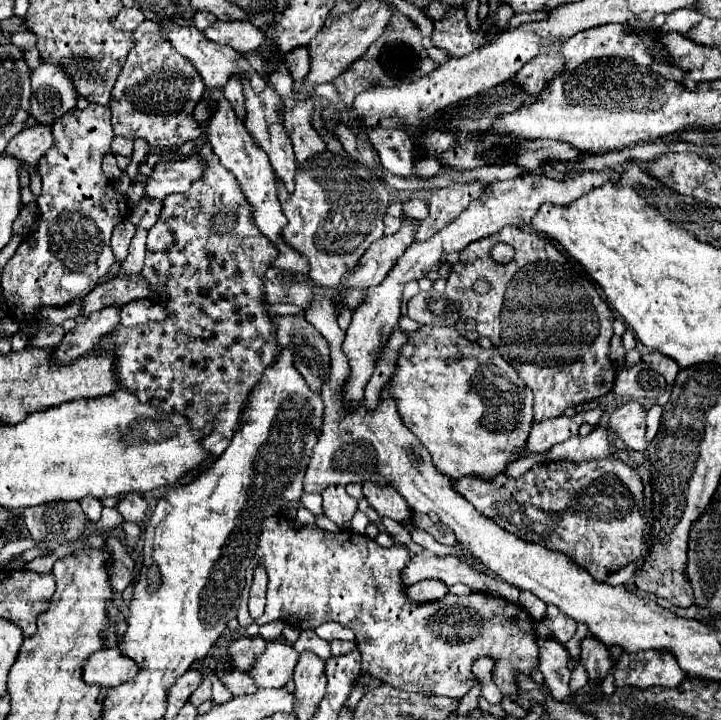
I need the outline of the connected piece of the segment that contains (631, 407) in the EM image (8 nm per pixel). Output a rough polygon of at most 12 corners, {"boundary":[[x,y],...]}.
{"boundary":[[628,401],[608,427],[628,449],[646,451],[646,409]]}

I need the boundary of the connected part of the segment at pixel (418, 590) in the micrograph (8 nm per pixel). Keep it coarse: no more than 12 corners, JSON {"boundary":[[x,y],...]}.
{"boundary":[[438,579],[418,581],[410,587],[412,601],[434,601],[448,593]]}

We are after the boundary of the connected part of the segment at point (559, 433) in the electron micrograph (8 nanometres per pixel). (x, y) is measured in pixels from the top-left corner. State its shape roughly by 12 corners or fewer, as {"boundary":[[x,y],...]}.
{"boundary":[[602,409],[576,417],[534,421],[524,457],[578,435],[582,423],[596,425]]}

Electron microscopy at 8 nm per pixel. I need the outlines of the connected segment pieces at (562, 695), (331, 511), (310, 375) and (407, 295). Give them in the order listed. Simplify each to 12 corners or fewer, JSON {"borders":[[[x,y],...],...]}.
{"borders":[[[554,639],[542,643],[542,675],[554,699],[570,693],[570,653]],[[342,485],[324,489],[322,507],[338,527],[358,511]],[[302,313],[274,315],[280,347],[310,391],[330,377],[330,347]],[[417,281],[406,284],[400,306],[407,315],[407,303],[420,289]]]}

